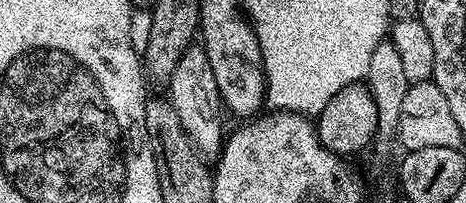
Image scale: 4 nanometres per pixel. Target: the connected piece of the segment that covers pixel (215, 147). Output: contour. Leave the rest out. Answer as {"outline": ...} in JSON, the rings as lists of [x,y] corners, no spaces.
{"outline":[[[193,45],[183,51],[178,57],[178,65],[174,65],[172,74],[166,80],[166,86],[168,86],[167,94],[170,96],[172,107],[178,113],[196,150],[204,157],[219,156],[226,138],[226,131],[220,128],[221,108],[218,106],[216,82],[203,46]]]}

